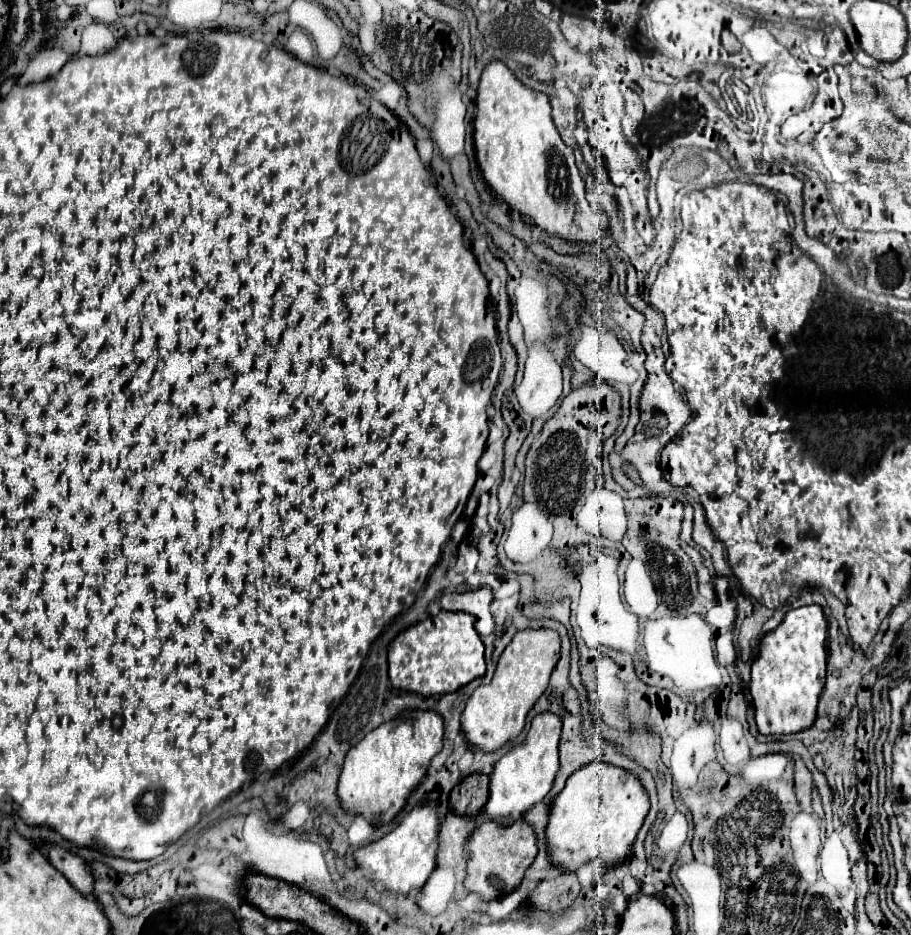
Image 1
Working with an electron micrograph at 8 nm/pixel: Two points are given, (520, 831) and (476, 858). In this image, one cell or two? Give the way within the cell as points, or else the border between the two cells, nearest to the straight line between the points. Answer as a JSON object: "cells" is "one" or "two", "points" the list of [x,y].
{"cells":"one","points":[[495,841]]}

